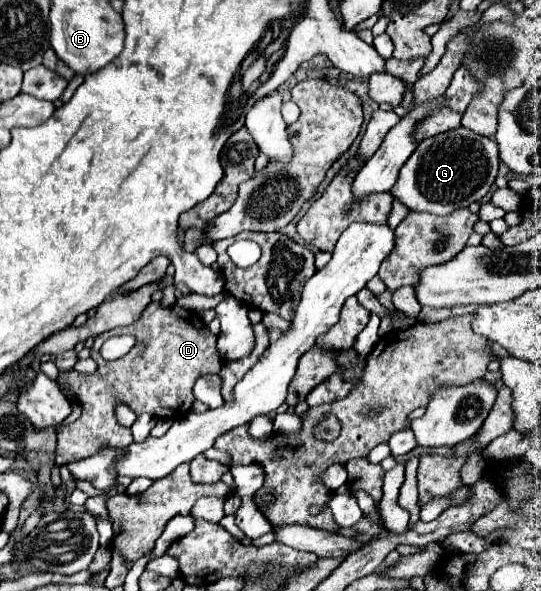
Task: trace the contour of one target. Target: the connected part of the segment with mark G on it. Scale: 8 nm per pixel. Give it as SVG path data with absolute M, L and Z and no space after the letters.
M458 127L418 143L412 157L402 165L396 185L390 189L408 209L448 215L460 207L480 201L492 187L498 173L498 147L494 139Z

